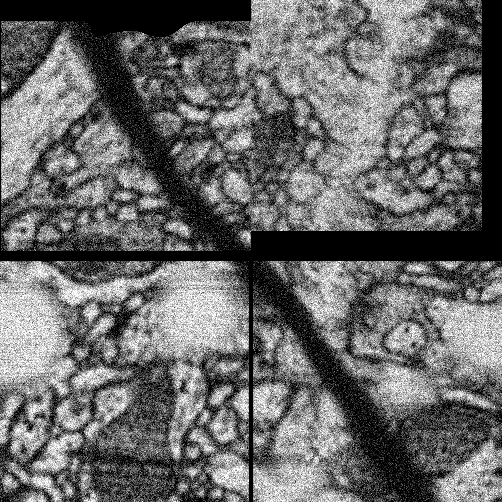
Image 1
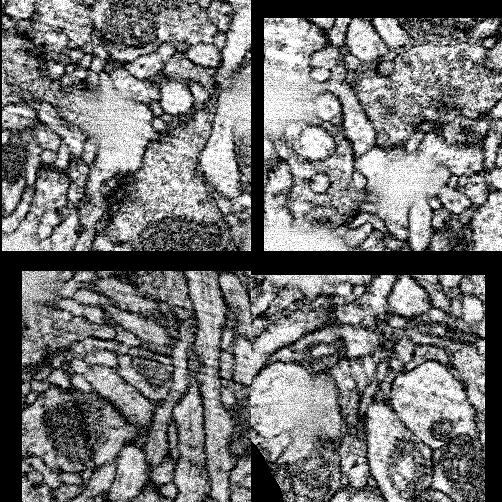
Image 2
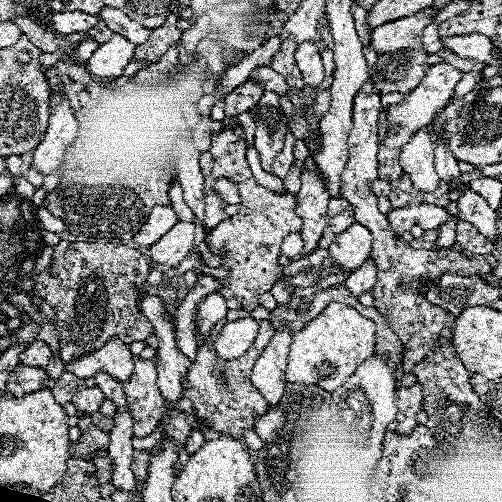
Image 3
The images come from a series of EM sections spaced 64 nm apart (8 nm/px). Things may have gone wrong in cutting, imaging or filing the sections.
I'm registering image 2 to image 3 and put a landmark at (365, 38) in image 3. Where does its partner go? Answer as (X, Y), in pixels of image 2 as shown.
(187, 342)

